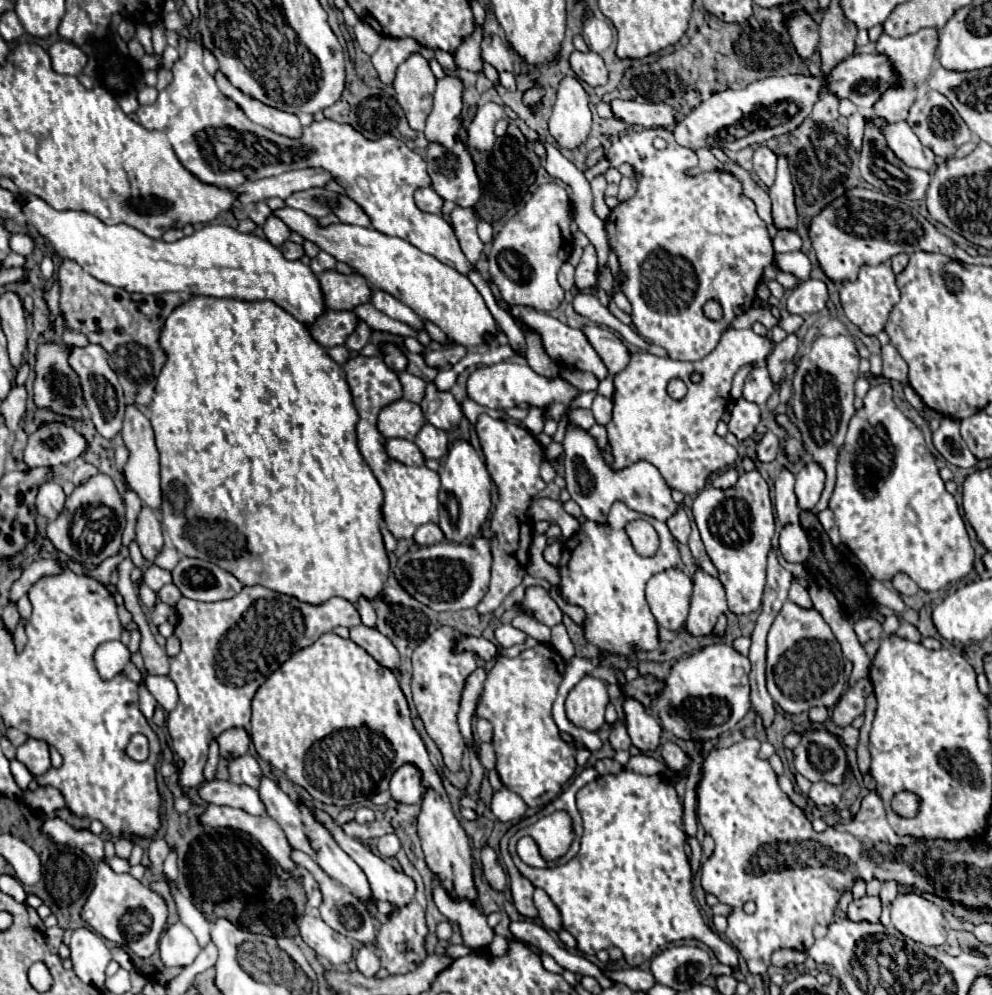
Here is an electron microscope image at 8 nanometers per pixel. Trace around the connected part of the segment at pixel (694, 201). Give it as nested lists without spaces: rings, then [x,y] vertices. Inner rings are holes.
[[[642,129],[640,133],[622,135],[612,141],[608,157],[612,163],[630,163],[638,181],[636,195],[612,209],[606,219],[608,241],[624,275],[616,291],[622,291],[632,303],[632,323],[638,335],[664,347],[670,359],[700,361],[718,345],[720,335],[732,319],[752,307],[762,271],[774,261],[774,247],[766,223],[758,217],[754,201],[742,195],[742,183],[732,173],[708,171],[698,177],[686,177],[684,171],[698,165],[696,153],[678,145],[668,129]],[[654,137],[664,137],[668,147],[662,151],[654,149]],[[710,299],[718,301],[724,311],[720,321],[708,319],[702,311]]]

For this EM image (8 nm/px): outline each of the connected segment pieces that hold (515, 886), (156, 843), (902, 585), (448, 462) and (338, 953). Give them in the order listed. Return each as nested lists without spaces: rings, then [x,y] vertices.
[[[506,839],[500,843],[500,855],[502,855],[502,861],[510,873],[510,891],[512,891],[512,897],[514,897],[514,905],[518,909],[520,915],[524,917],[530,917],[534,919],[538,915],[536,907],[534,907],[534,901],[532,901],[532,893],[534,893],[534,885],[530,881],[526,881],[526,877],[520,875],[520,871],[516,869],[516,865],[512,863],[510,855],[508,855],[508,845],[506,845]]]
[[[152,839],[150,849],[148,849],[152,865],[162,865],[162,861],[166,859],[168,853],[170,853],[170,849],[168,849],[168,843],[164,839]]]
[[[904,573],[894,575],[892,585],[894,585],[894,589],[896,589],[900,595],[914,595],[914,593],[918,591],[918,585],[916,585],[908,575],[904,575]]]
[[[456,439],[450,445],[450,451],[446,455],[446,459],[442,461],[440,469],[438,469],[440,481],[442,481],[442,489],[440,489],[440,529],[444,533],[444,537],[448,541],[454,543],[468,543],[484,525],[490,507],[492,507],[492,499],[490,499],[490,489],[492,489],[492,481],[488,475],[488,469],[484,465],[484,461],[480,459],[480,455],[476,453],[476,449],[464,441],[464,439]]]
[[[304,915],[300,927],[302,939],[316,951],[316,955],[326,957],[332,965],[348,963],[352,957],[352,945],[350,941],[336,933],[332,927],[328,927],[320,917]]]

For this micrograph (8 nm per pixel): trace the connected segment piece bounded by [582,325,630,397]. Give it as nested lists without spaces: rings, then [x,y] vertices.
[[[586,325],[586,327],[582,327],[582,333],[586,335],[586,339],[590,341],[590,345],[600,355],[600,359],[604,361],[604,365],[608,369],[608,377],[600,381],[598,393],[604,395],[604,397],[612,397],[612,393],[614,393],[614,383],[612,381],[628,365],[630,353],[628,353],[626,345],[606,327]]]

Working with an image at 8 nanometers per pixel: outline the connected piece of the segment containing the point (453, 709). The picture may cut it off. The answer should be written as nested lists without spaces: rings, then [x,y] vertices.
[[[438,627],[436,633],[428,635],[412,653],[412,695],[414,705],[424,721],[424,727],[430,739],[438,745],[444,765],[450,771],[460,771],[462,767],[462,753],[464,753],[464,739],[460,735],[456,713],[460,707],[460,697],[464,689],[464,681],[470,673],[476,671],[476,655],[474,653],[452,653],[452,641],[460,637],[460,631],[450,627]]]

